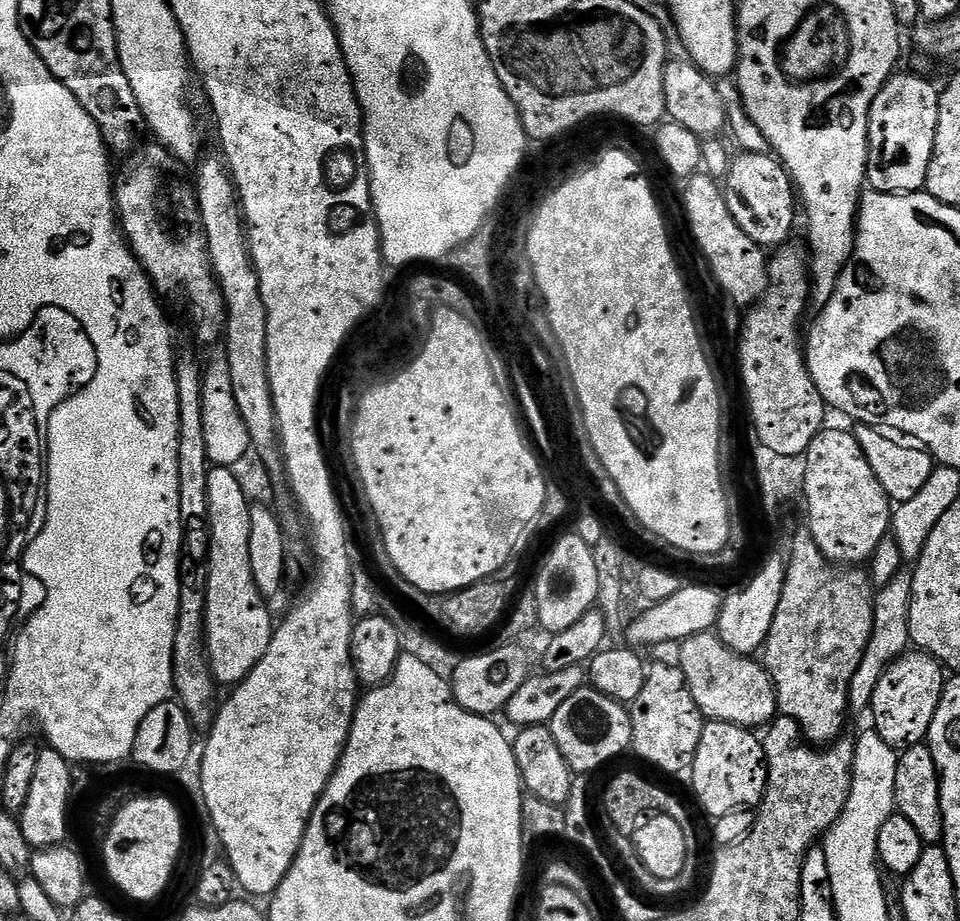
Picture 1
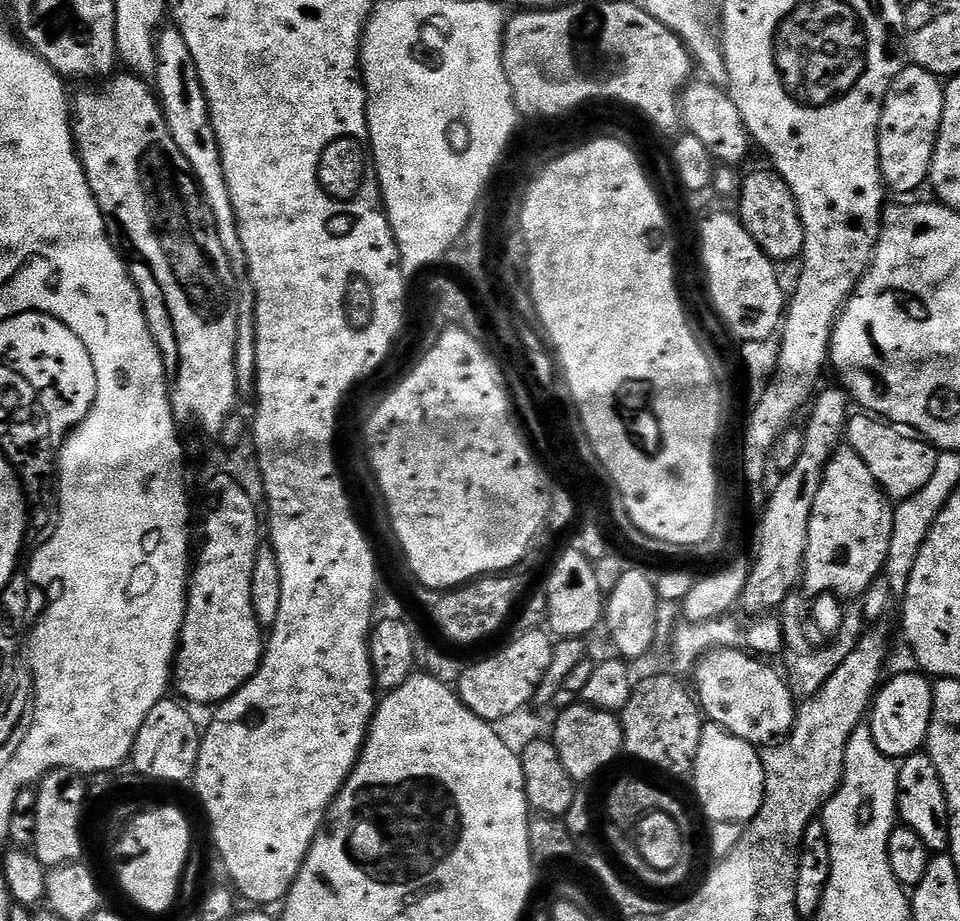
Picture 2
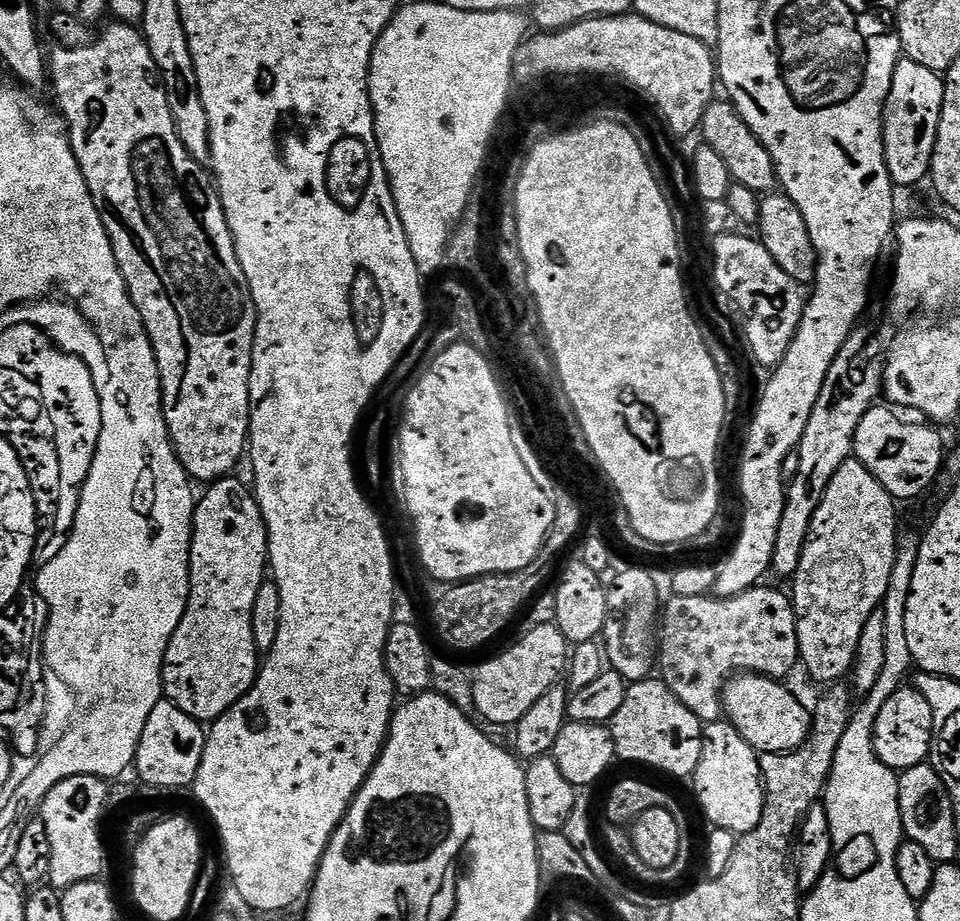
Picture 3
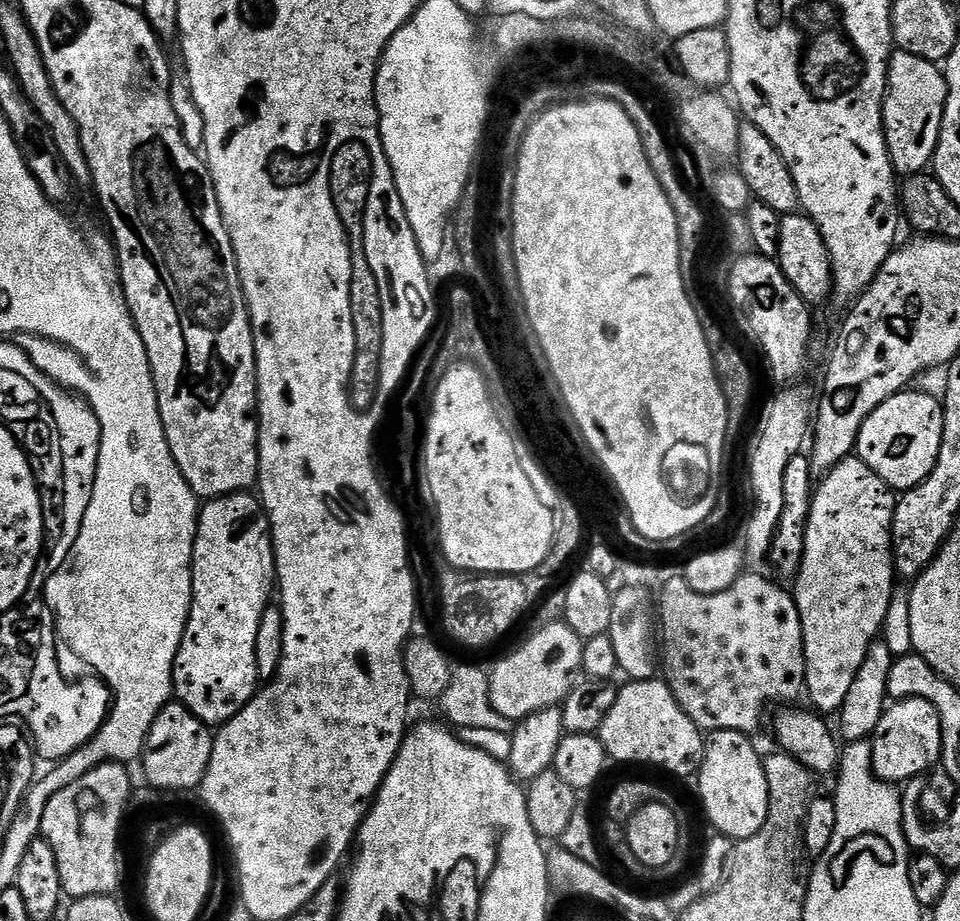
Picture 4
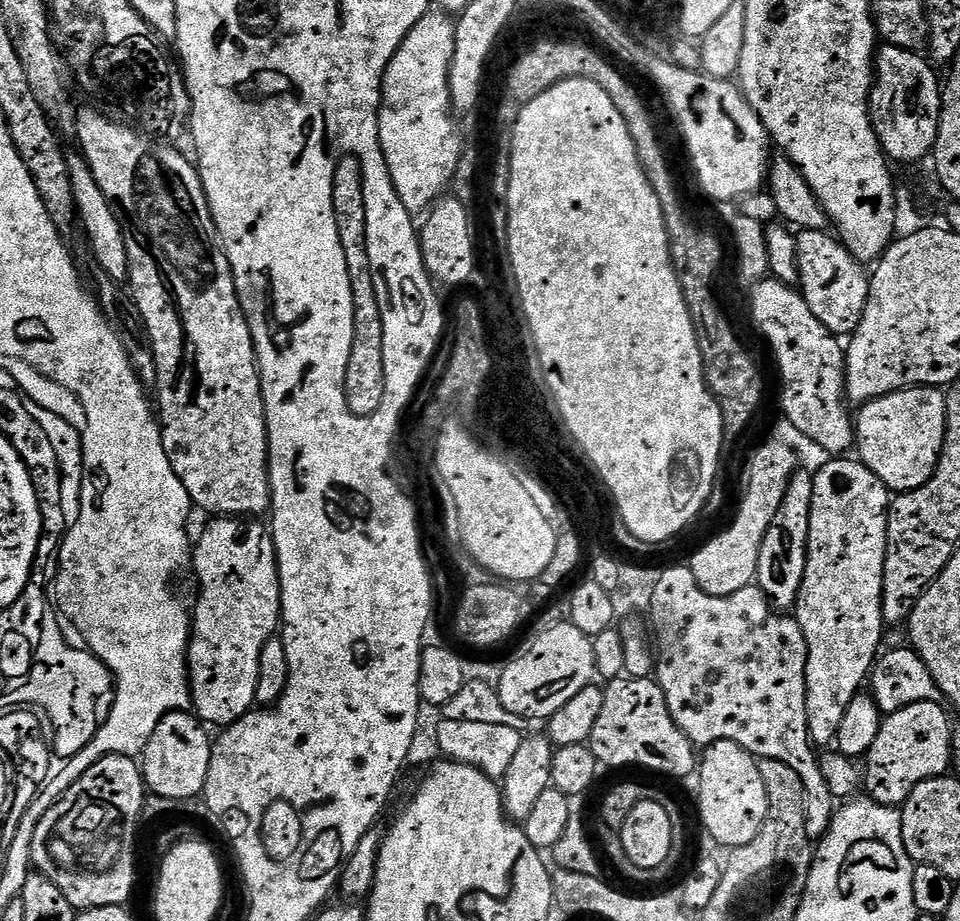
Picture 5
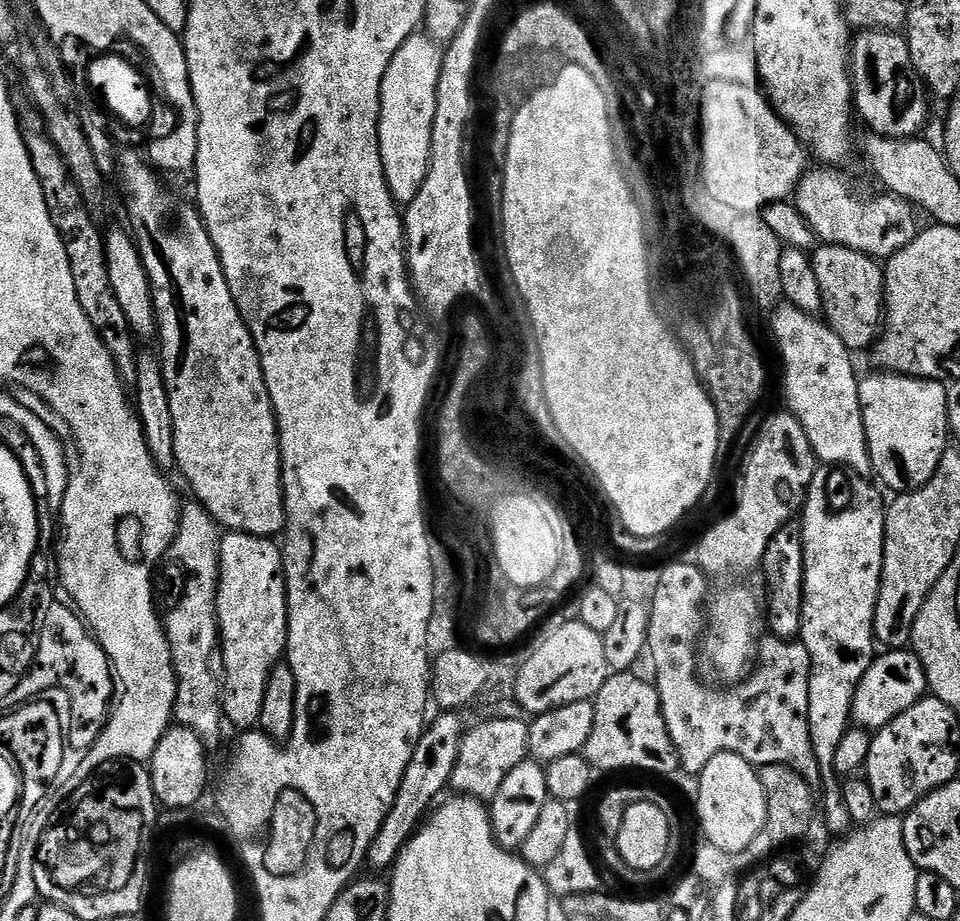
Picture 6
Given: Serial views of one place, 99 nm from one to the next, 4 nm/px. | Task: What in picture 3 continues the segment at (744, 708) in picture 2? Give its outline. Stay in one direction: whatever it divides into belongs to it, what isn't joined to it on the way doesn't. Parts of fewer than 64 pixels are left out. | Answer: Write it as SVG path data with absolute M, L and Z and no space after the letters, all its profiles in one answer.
M742 672L732 677L724 686L724 716L727 723L733 724L742 738L757 753L765 752L793 752L808 741L812 729L812 713L809 705L804 705L790 689L787 683L771 680L769 676L759 676L756 672Z

